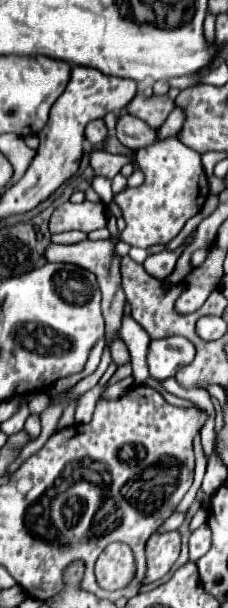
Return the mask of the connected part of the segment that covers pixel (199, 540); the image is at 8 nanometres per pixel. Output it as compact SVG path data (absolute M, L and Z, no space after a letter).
M202 525L200 529L196 529L190 535L188 545L190 545L190 561L200 559L200 555L204 555L210 549L210 529L208 529L208 525Z

